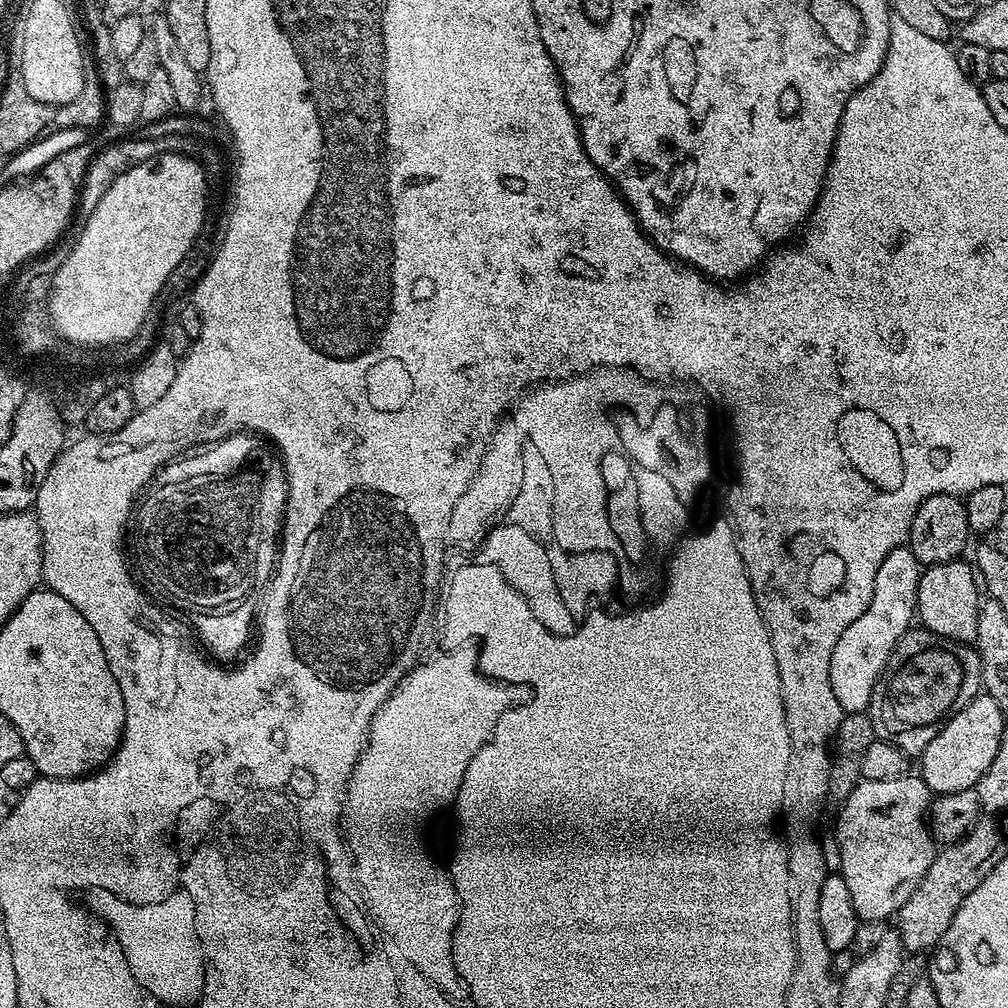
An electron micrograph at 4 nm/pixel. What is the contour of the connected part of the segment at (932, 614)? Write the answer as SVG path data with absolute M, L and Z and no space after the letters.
M961 558L933 564L925 567L920 573L918 586L918 602L916 612L918 620L928 631L938 634L945 641L972 642L976 639L978 630L978 614L982 603L982 592L976 589L978 576L971 563Z

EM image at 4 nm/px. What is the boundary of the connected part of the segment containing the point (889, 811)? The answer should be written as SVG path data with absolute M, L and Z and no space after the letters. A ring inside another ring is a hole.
M919 775L890 778L890 782L861 780L850 798L839 805L836 844L840 847L838 873L846 880L851 901L861 921L887 921L914 894L930 870L938 851L926 823L930 793Z

